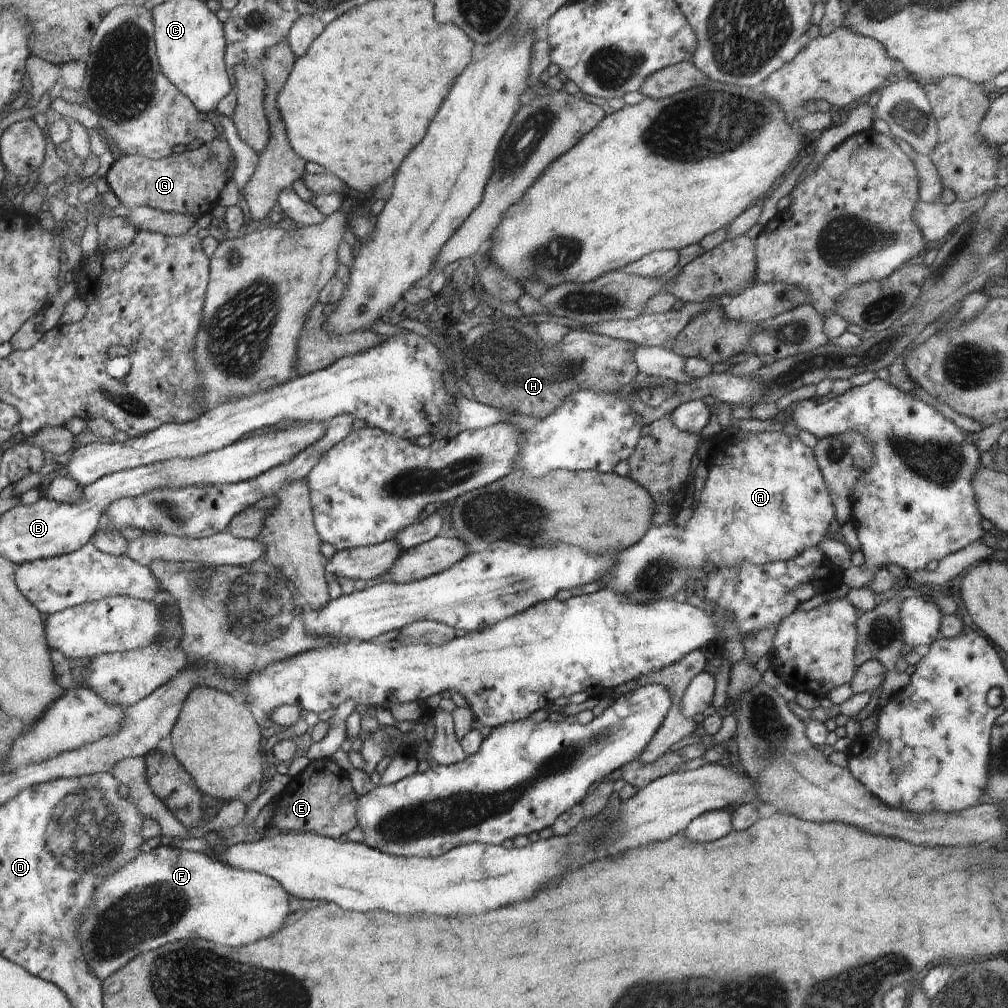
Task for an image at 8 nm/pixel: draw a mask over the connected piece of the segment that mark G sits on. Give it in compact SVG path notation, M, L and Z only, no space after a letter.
M221 136L196 150L187 149L160 160L143 158L138 154L122 155L116 158L100 184L119 197L125 210L144 206L199 218L211 213L218 204L222 189L230 181L228 170L232 158L233 152Z

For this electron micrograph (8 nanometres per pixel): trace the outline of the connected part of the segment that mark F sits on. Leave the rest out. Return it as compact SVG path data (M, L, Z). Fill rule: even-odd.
M152 844L148 851L141 851L130 864L110 874L100 884L94 906L83 917L78 930L86 962L102 982L119 972L140 954L150 953L164 944L184 939L203 939L220 946L238 948L280 933L288 921L288 894L270 876L222 864L204 856L202 852L182 850L176 846Z

